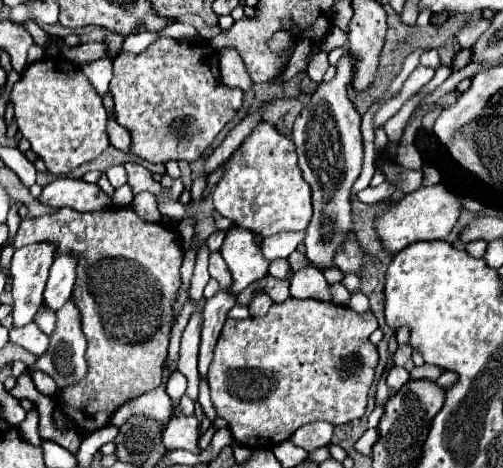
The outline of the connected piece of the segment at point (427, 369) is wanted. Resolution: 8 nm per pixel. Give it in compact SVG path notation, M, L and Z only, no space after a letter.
M422 364L418 368L414 368L410 372L410 378L428 378L428 380L438 380L438 376L442 374L444 370L440 366L432 366L432 364Z

